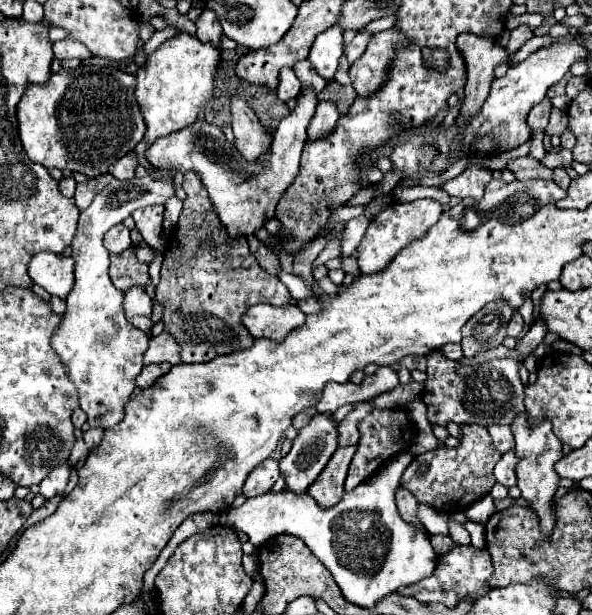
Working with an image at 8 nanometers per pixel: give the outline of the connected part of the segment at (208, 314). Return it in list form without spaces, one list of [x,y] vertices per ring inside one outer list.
[[[185,173],[183,189],[187,201],[183,203],[179,223],[167,243],[161,283],[155,297],[163,305],[165,331],[169,331],[181,345],[181,361],[207,363],[219,355],[229,355],[253,345],[255,337],[241,321],[251,305],[269,303],[285,307],[291,301],[291,293],[277,279],[277,273],[281,271],[279,257],[265,243],[255,235],[249,235],[247,245],[245,237],[229,237],[225,233],[225,225],[221,225],[207,189],[195,173]]]

